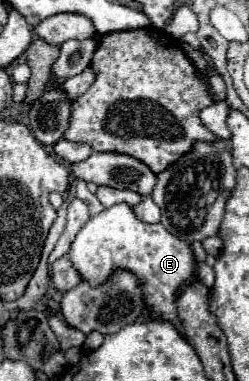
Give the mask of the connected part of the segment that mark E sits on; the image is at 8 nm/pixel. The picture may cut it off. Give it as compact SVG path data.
M126 203L104 209L102 213L88 219L88 223L78 231L68 259L74 263L76 271L82 275L90 287L100 287L118 269L126 269L136 275L142 285L144 309L148 309L150 319L168 321L178 331L182 331L182 321L178 319L178 291L194 281L194 253L188 243L180 241L176 235L168 233L162 223L142 223L136 219L134 211Z

